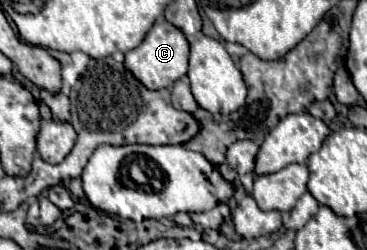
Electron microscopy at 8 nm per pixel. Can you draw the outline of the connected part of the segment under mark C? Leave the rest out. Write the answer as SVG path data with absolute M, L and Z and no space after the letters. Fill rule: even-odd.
M155 22L141 46L129 50L125 54L125 66L133 72L133 76L149 90L171 88L175 80L187 74L189 68L189 42L179 28L169 22Z

